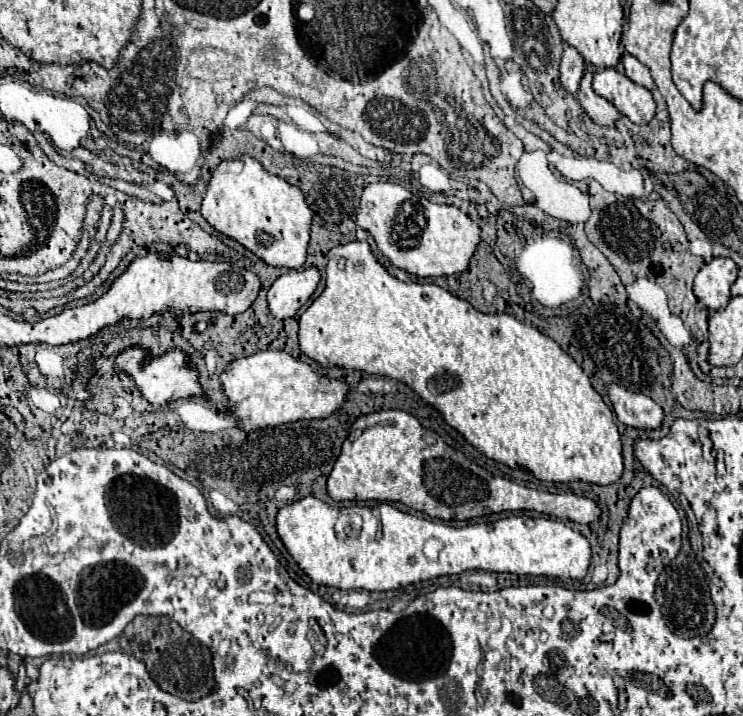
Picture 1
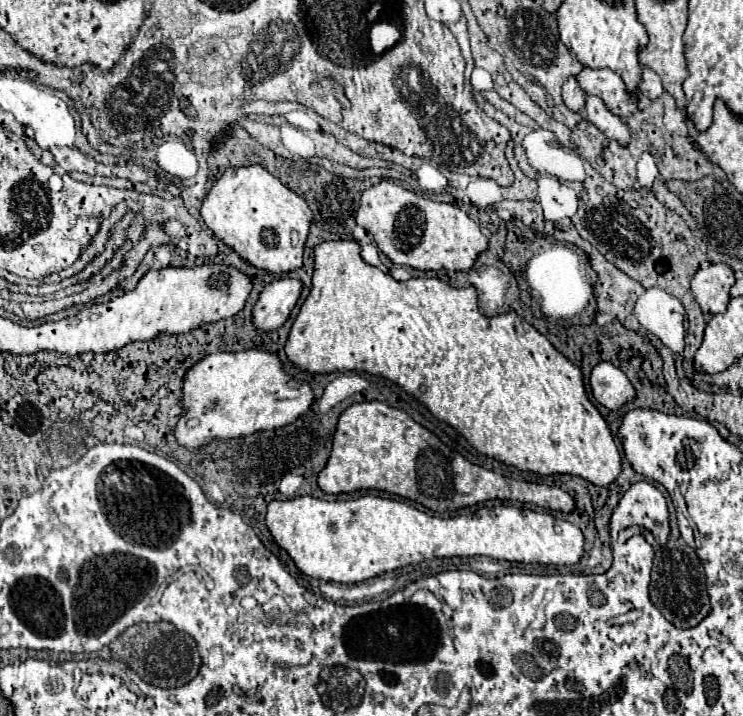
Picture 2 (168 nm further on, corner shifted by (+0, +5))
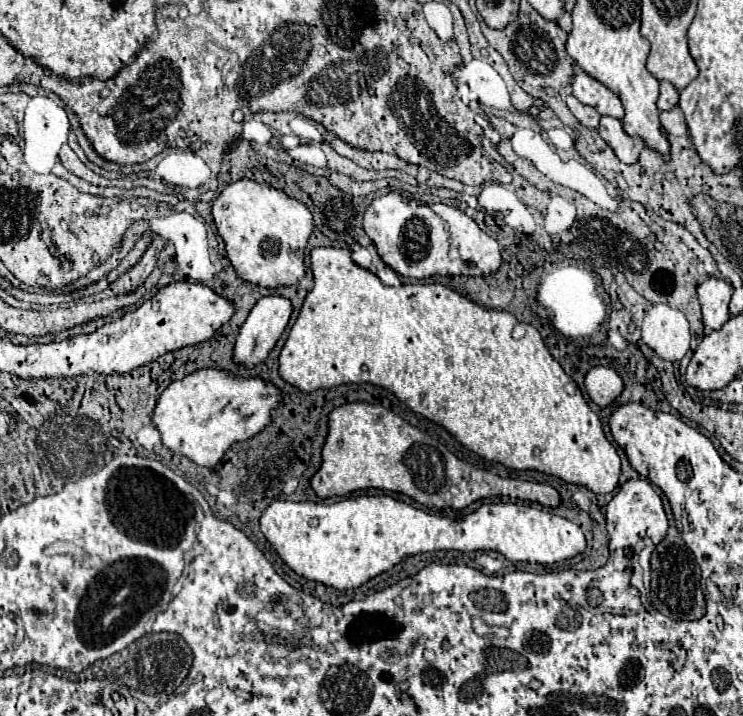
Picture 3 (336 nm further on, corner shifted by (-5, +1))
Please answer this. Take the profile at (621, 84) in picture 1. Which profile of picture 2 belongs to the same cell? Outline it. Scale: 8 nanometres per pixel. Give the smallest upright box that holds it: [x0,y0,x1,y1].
[577,67,639,117]

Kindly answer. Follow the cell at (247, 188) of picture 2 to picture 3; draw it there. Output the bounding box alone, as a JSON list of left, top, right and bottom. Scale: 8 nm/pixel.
[212,179,314,289]

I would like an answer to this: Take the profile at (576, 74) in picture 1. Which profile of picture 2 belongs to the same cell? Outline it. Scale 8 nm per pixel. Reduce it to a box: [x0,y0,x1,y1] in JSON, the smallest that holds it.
[563,77,585,111]

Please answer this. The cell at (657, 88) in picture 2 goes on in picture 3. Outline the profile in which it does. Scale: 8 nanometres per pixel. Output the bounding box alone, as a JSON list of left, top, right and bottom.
[658,81,676,111]

